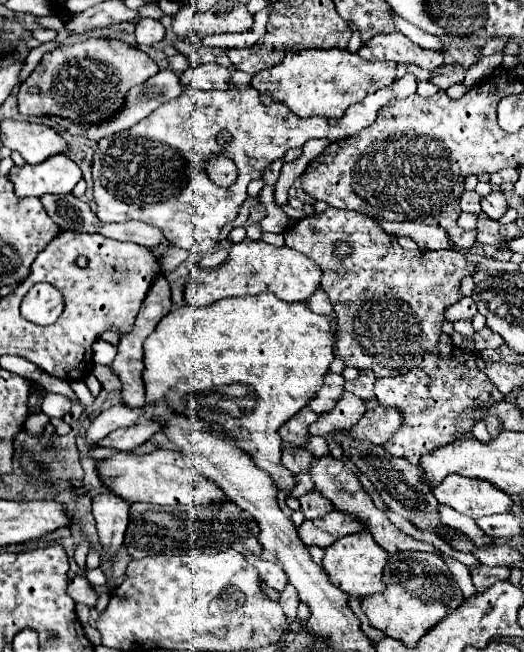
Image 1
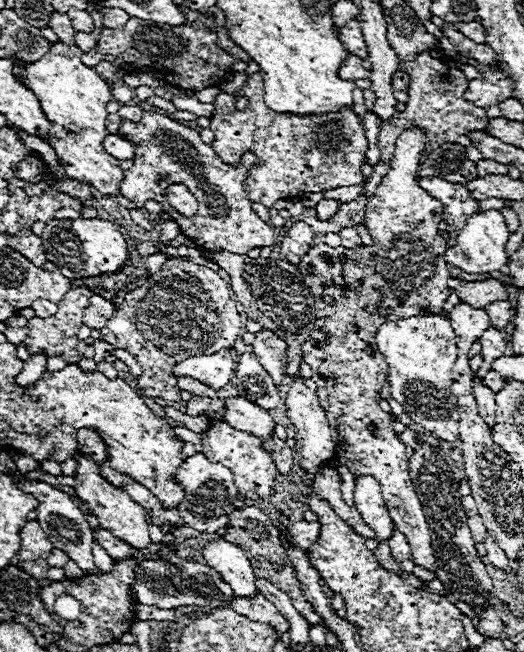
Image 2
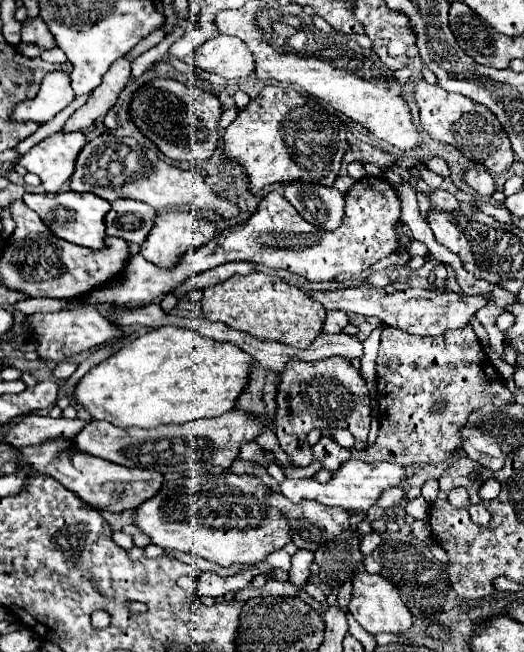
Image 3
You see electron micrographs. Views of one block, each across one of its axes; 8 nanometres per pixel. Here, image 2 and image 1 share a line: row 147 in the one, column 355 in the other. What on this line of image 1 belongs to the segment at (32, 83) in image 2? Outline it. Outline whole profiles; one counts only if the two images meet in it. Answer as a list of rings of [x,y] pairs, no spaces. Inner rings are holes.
[[[308,48],[308,50],[300,50],[300,52],[286,52],[284,60],[278,66],[256,72],[252,78],[252,86],[262,94],[264,104],[270,104],[274,100],[274,102],[286,104],[300,118],[322,116],[322,118],[330,120],[330,118],[342,118],[342,114],[348,110],[350,104],[360,102],[364,96],[376,92],[378,88],[390,86],[396,80],[396,66],[398,66],[396,62],[378,62],[378,60],[366,62],[356,52],[348,52],[348,50]]]

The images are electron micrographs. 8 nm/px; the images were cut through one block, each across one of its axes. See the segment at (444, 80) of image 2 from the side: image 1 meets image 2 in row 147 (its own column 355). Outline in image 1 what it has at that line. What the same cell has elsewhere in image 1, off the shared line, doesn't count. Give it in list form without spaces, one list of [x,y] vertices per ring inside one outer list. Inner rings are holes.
[[[362,370],[360,376],[356,380],[350,380],[344,384],[346,390],[350,390],[352,394],[356,394],[358,398],[362,398],[364,402],[374,398],[374,380],[376,376],[370,370]],[[376,406],[374,410],[364,412],[358,424],[348,430],[348,436],[374,442],[374,446],[384,446],[384,442],[398,432],[398,426],[402,426],[400,410],[394,410],[394,406]]]

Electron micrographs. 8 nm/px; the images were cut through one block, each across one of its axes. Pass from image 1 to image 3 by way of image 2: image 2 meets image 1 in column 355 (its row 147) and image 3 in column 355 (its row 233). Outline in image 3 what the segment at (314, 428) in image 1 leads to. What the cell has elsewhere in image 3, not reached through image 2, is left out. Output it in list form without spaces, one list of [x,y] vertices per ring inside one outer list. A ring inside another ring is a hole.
[[[330,356],[318,362],[290,360],[278,384],[274,432],[284,452],[298,462],[298,454],[308,452],[306,436],[312,428],[346,428],[356,440],[366,440],[370,430],[370,410],[366,382],[350,360],[340,356]]]

